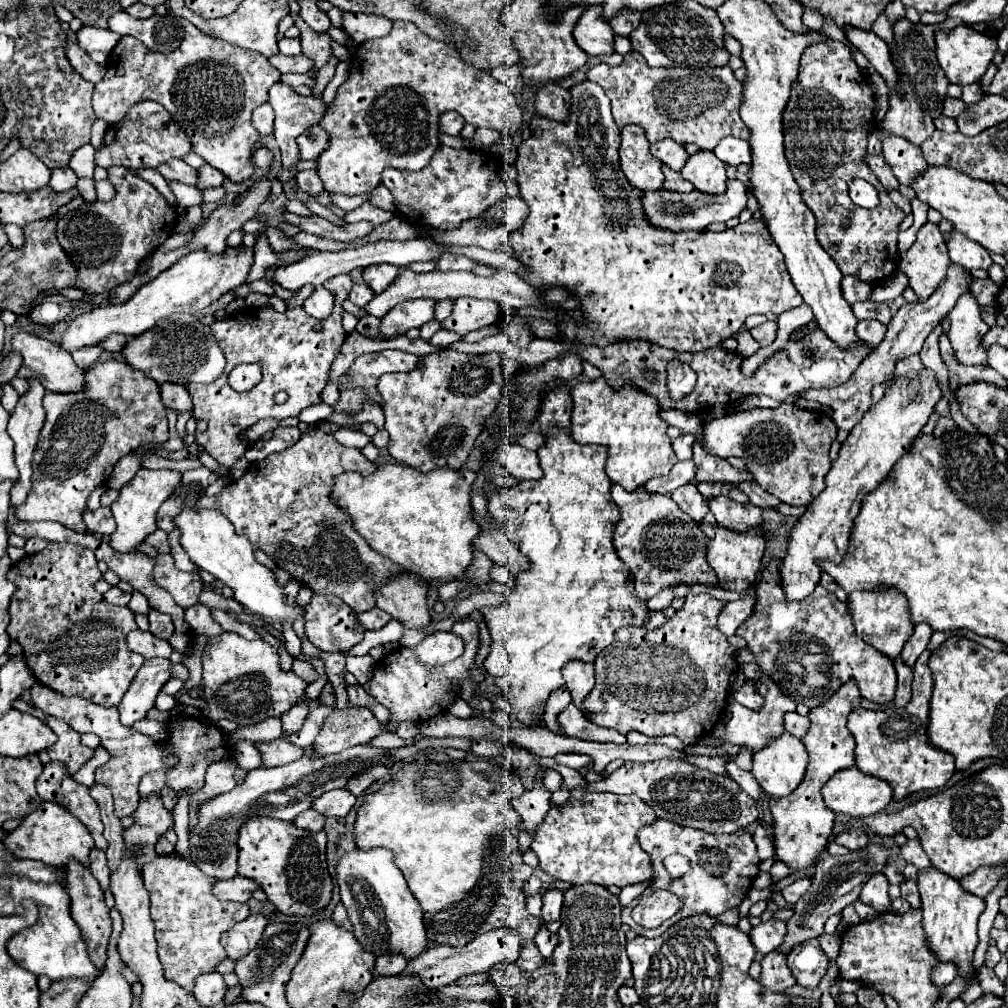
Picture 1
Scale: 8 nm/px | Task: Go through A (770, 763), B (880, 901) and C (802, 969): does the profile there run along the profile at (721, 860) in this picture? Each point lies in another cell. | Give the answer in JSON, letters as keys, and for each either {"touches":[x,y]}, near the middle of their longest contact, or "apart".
{"A":"apart","B":"apart","C":"apart"}

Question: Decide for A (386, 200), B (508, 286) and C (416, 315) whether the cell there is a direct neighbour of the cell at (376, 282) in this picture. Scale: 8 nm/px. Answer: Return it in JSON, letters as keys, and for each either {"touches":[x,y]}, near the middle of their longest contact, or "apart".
{"A":"apart","B":{"touches":[390,283]},"C":"apart"}

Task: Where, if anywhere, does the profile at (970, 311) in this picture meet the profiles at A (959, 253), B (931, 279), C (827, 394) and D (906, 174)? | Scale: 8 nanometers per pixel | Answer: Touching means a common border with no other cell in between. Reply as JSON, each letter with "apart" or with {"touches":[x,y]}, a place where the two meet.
{"A":"apart","B":"apart","C":{"touches":[955,302]},"D":"apart"}

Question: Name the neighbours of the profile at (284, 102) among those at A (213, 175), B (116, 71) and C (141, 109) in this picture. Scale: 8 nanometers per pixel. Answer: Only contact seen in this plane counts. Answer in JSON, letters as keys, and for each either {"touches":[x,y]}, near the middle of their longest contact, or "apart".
{"A":"apart","B":{"touches":[270,87]},"C":"apart"}

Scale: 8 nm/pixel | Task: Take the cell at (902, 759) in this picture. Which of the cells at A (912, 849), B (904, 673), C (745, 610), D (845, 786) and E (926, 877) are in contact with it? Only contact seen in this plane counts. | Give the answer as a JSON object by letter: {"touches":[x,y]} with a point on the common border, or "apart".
{"A":"apart","B":{"touches":[908,701]},"C":"apart","D":{"touches":[876,777]},"E":"apart"}

